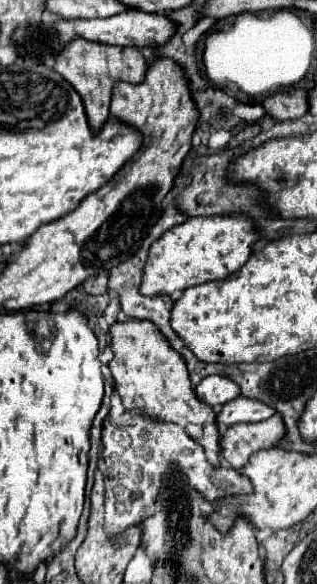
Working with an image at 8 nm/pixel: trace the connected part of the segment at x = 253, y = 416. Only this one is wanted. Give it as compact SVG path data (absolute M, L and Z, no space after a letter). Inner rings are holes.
M236 397L234 401L228 401L226 405L222 405L220 413L216 415L216 421L218 421L220 427L232 427L236 423L264 421L264 419L268 419L274 413L276 411L272 407L268 407L266 403L260 403L256 399Z

